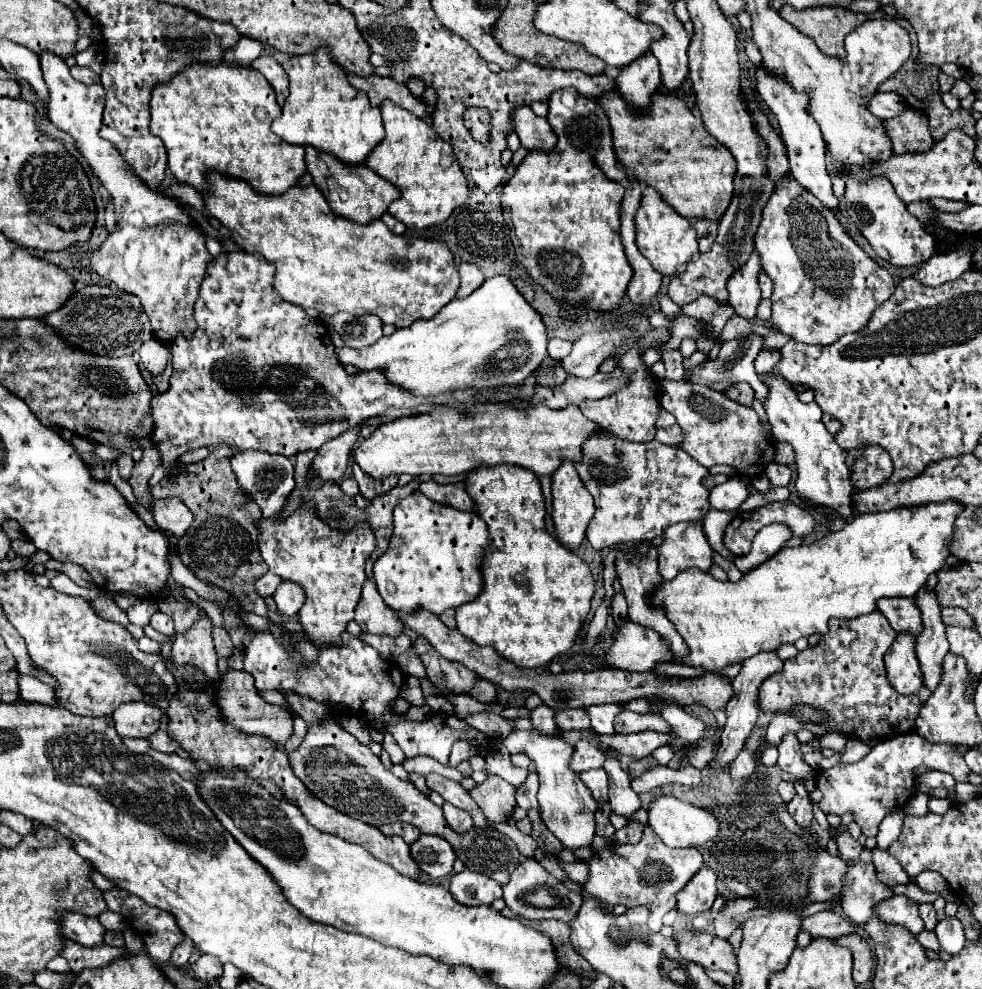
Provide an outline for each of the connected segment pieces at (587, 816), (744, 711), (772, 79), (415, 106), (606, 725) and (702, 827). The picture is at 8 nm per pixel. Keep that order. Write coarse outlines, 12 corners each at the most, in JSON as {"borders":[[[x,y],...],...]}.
{"borders":[[[510,733],[540,775],[542,821],[564,849],[588,847],[598,803],[558,735]],[[758,653],[734,677],[734,697],[712,771],[742,751],[758,717],[758,687],[782,669],[776,653]],[[756,71],[756,91],[780,123],[790,175],[840,215],[808,97]],[[348,75],[372,105],[390,99],[418,117],[428,103],[390,77]],[[594,705],[588,709],[592,727],[600,735],[616,735],[614,717],[622,705]],[[676,797],[648,805],[648,825],[668,847],[718,841],[718,819]]]}

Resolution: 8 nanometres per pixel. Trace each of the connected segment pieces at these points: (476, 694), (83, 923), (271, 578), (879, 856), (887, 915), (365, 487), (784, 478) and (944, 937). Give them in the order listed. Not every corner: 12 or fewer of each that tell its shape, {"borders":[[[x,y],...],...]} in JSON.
{"borders":[[[476,679],[476,685],[468,691],[482,703],[498,703],[496,685]],[[64,913],[60,927],[66,939],[84,947],[104,943],[96,917]],[[268,571],[254,583],[260,597],[274,595],[280,577]],[[872,849],[876,875],[886,885],[910,881],[884,849]],[[894,895],[876,907],[888,923],[906,925],[914,935],[924,931],[918,905]],[[356,463],[354,479],[360,495],[374,499],[398,485],[398,477],[384,481],[368,477]],[[768,465],[764,473],[772,487],[788,485],[786,465]],[[958,917],[938,923],[934,933],[942,951],[960,953],[966,937]]]}

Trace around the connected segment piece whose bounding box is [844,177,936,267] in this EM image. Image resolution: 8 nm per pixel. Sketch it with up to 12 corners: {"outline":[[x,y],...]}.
{"outline":[[846,177],[846,211],[880,259],[914,267],[936,241],[892,183]]}

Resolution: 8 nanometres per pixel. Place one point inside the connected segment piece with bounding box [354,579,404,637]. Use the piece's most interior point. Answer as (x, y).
(372, 614)

